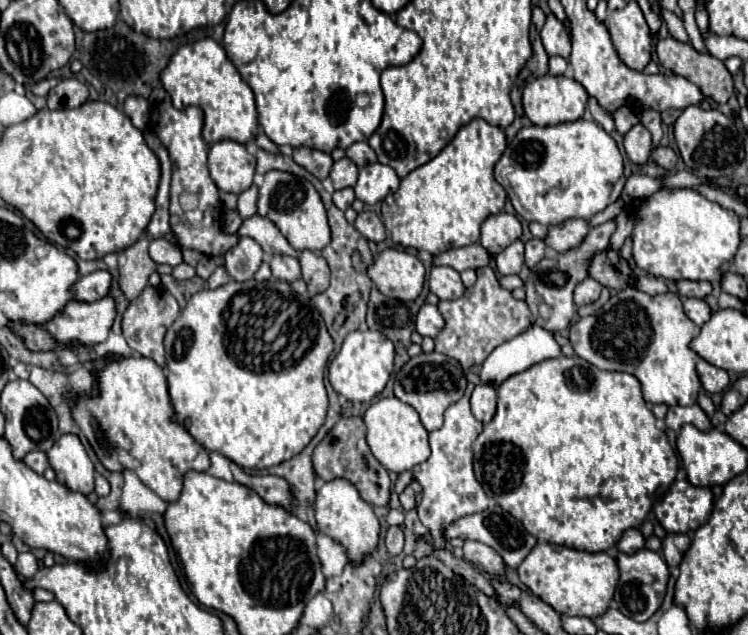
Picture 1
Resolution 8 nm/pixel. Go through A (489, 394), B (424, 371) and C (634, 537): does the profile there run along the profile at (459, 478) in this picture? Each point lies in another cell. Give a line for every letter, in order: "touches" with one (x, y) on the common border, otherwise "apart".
A: touches (471, 407)
B: touches (448, 407)
C: apart

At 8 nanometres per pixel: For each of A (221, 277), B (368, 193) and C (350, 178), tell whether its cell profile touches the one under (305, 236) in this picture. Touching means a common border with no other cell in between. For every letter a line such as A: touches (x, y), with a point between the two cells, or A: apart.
A: apart
B: apart
C: apart

